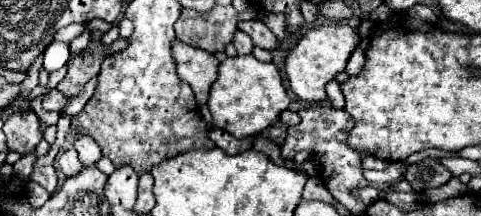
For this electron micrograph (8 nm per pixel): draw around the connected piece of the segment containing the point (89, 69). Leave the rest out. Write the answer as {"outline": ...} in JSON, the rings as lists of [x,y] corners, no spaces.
{"outline":[[[93,31],[89,48],[81,53],[70,54],[67,62],[67,74],[57,86],[64,96],[68,96],[68,98],[78,96],[85,84],[99,74],[104,58],[107,55],[120,52],[128,46],[128,38],[122,38],[122,36],[111,45],[102,46],[99,36],[102,36],[100,31]]]}

